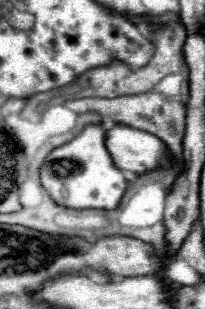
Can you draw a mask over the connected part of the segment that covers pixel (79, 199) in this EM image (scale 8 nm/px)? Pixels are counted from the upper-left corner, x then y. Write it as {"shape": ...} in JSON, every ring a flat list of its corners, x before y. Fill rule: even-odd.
{"shape":[[89,124,71,142,55,148,43,168,41,184,51,194,51,198,67,208,103,208,115,210,127,190,127,178,123,170,113,164,113,158,105,146,107,130,101,124]]}

